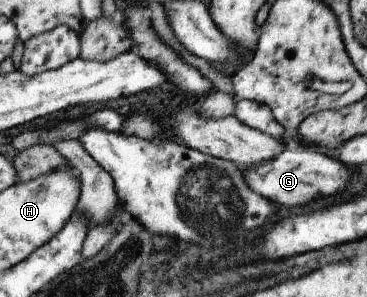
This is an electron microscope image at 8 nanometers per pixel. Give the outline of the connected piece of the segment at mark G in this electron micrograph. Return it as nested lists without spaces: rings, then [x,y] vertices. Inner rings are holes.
[[[307,147],[296,151],[286,148],[273,160],[242,169],[252,191],[281,204],[281,206],[289,206],[289,208],[303,206],[303,204],[311,202],[313,198],[317,200],[317,198],[327,198],[329,194],[333,196],[337,192],[343,192],[351,180],[349,166],[346,166],[335,156]]]

